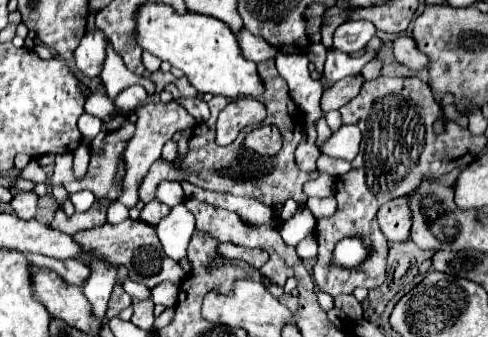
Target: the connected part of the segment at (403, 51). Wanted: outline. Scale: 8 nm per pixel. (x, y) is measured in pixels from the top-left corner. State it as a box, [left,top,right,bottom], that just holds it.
[392,37,428,73]

